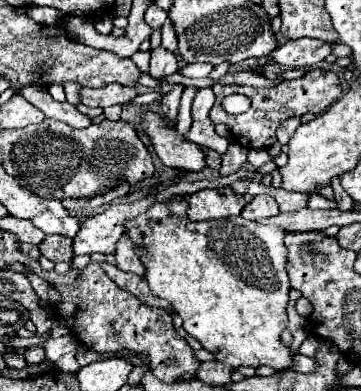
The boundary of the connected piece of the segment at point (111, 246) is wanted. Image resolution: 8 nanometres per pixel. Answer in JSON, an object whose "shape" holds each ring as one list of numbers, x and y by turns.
{"shape":[[142,198,140,202,114,202,102,214,90,216,80,224,78,234,74,236,74,254,114,254,116,240,124,234,124,222,144,214,156,198]]}

